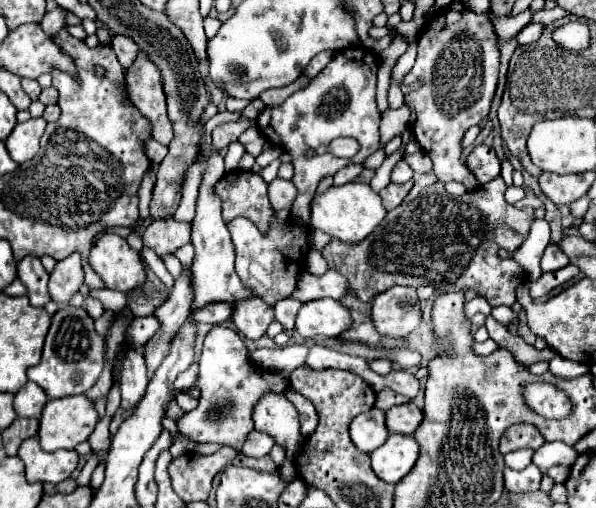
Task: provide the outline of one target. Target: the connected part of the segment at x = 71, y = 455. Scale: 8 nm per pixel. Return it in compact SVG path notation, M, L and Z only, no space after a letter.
M38 436L28 438L20 444L18 458L26 466L26 480L28 482L52 482L58 484L66 480L78 466L78 452L76 450L56 450L44 452L40 448Z

